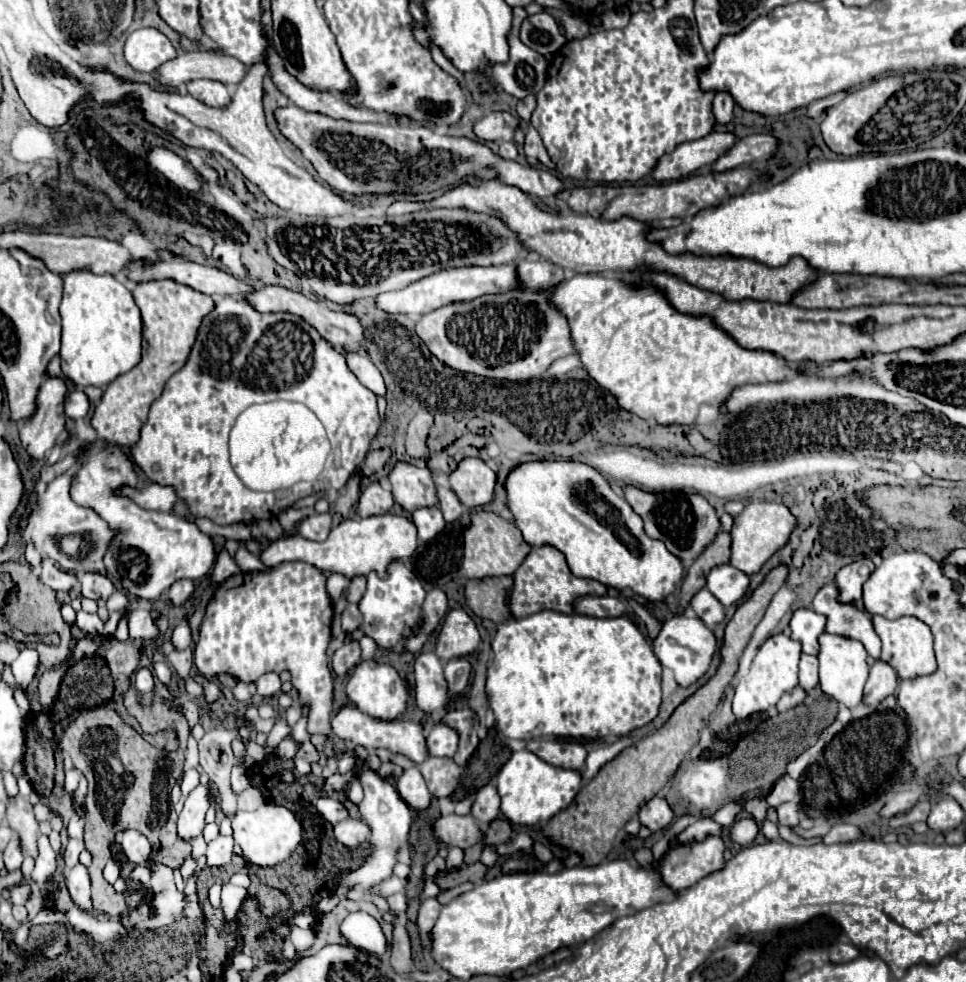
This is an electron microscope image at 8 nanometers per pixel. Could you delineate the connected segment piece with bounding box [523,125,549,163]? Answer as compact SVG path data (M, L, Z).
M529 125L527 127L527 133L525 133L525 155L527 157L535 157L535 159L539 159L541 163L549 163L549 155L547 155L547 151L545 151L545 145L543 145L543 141L541 141L541 137L537 135L537 131Z

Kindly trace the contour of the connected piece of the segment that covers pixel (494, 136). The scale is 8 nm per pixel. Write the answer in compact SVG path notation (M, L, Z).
M505 111L487 113L475 123L475 133L483 141L513 141L515 129L521 127L521 121Z

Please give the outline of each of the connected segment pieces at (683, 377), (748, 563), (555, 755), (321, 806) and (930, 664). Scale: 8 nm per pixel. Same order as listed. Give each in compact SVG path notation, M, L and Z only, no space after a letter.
M577 273L555 285L549 301L567 317L573 347L587 375L615 395L621 409L635 413L641 419L653 419L659 425L691 425L697 419L699 405L707 403L721 407L731 393L743 385L779 383L803 375L799 367L771 351L741 347L731 335L715 325L713 317L679 313L665 293L651 283L635 283L604 274Z
M769 501L747 503L741 515L735 517L735 523L731 529L731 561L729 563L747 575L757 573L763 567L763 563L787 543L793 531L793 525L795 525L795 517L781 503L769 503Z
M535 739L527 743L527 749L549 765L579 771L585 765L587 749L577 741L557 741L557 739Z
M329 797L319 799L319 801L317 801L317 809L319 809L319 813L321 813L329 823L333 823L333 825L349 817L349 813L347 813L347 809L343 807L343 803L339 803L339 801L335 801L335 799L329 799Z
M871 615L871 621L873 621L875 633L883 641L881 659L885 663L889 663L901 679L925 675L925 673L933 671L933 667L937 667L935 655L933 655L933 637L931 637L931 629L927 623L923 623L917 617L899 617L895 621L889 621L881 615Z

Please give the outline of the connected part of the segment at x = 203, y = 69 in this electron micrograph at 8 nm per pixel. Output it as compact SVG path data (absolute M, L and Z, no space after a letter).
M193 51L181 53L177 59L161 65L157 69L157 79L165 87L177 87L191 79L215 79L225 85L235 85L245 73L247 67L233 57L217 55L215 51Z

